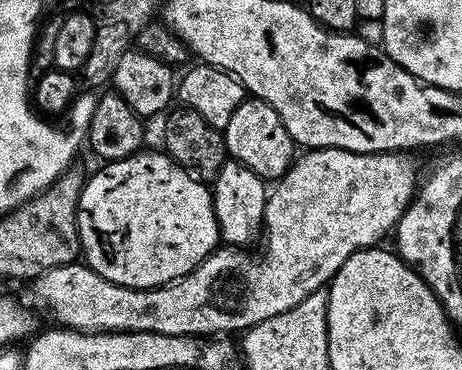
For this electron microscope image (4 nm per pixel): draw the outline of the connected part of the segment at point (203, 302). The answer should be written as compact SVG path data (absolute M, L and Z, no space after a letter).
M314 148L302 151L294 159L292 166L268 189L265 198L265 222L263 225L263 244L265 240L265 249L258 256L248 256L250 253L243 248L218 246L209 257L203 262L199 262L199 266L195 266L195 270L191 270L186 276L180 276L177 280L160 284L157 288L128 288L127 286L119 286L94 271L90 271L88 273L89 280L85 280L86 269L84 267L81 267L82 269L77 268L78 265L76 263L64 264L63 266L55 266L51 270L47 270L42 276L37 276L31 281L28 285L28 303L36 306L38 309L41 307L43 311L49 312L50 318L53 319L50 321L56 322L62 328L74 328L76 332L154 332L155 334L195 336L198 338L217 338L222 334L233 334L229 332L237 332L236 334L244 333L245 329L255 326L267 318L275 318L275 314L283 314L287 310L291 310L291 306L299 306L299 302L303 302L303 298L307 298L307 294L322 291L328 285L329 281L332 280L334 274L337 273L339 266L343 266L343 262L347 262L347 258L351 258L351 254L355 254L364 248L380 245L384 241L381 239L388 232L390 235L396 229L399 218L407 210L409 203L413 201L419 187L417 164L409 156L412 155L406 154L404 151L352 152L351 150L343 150L342 148Z

